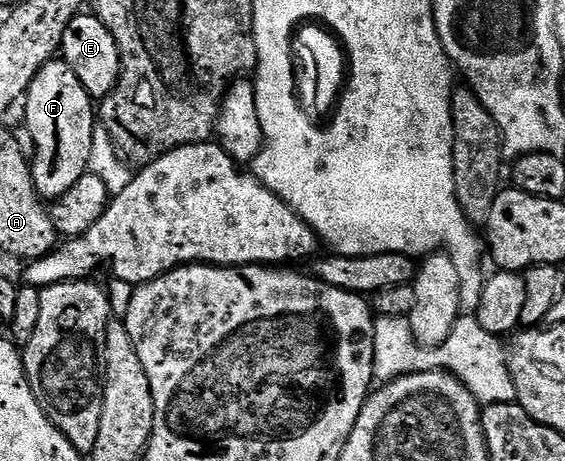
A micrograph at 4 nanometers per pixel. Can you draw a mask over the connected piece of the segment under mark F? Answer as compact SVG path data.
M54 59L45 64L39 71L39 75L31 83L28 93L23 98L24 105L25 119L23 119L23 125L30 129L33 140L31 153L33 182L37 188L37 194L42 199L54 201L67 193L71 187L75 186L75 183L79 182L79 179L89 172L91 139L95 128L95 101L89 96L65 60Z

